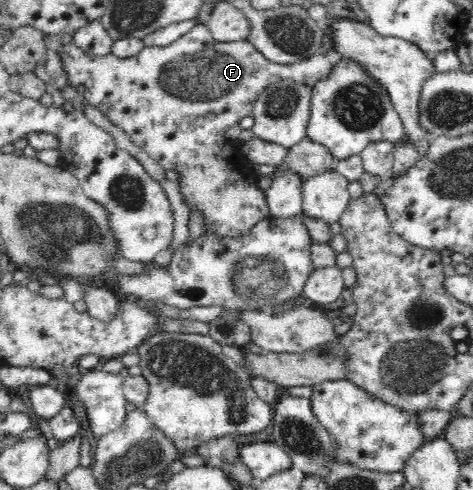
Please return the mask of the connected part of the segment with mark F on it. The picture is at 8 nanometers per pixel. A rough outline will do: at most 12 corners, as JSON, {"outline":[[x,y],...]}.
{"outline":[[206,25],[119,58],[58,50],[68,81],[178,174],[205,233],[270,216],[225,131],[322,53],[267,60]]}

